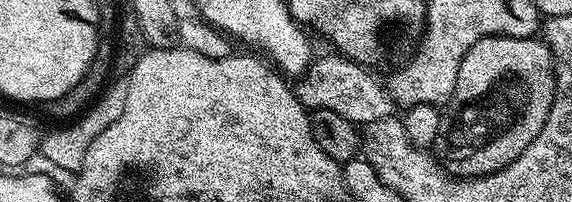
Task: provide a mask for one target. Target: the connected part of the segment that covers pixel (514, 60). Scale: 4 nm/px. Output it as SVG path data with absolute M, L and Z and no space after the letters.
M539 36L526 39L513 37L483 37L466 51L462 59L462 67L458 67L458 83L454 83L454 95L448 102L447 112L443 114L438 139L434 146L434 156L444 170L453 177L485 177L487 173L498 171L530 143L542 131L542 123L546 123L546 115L550 115L550 107L554 103L556 76L554 75L554 59L550 47Z

